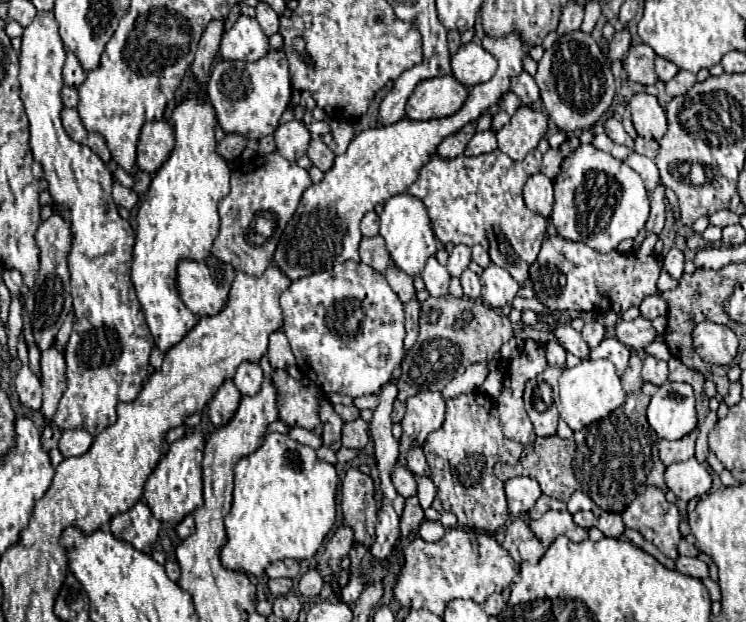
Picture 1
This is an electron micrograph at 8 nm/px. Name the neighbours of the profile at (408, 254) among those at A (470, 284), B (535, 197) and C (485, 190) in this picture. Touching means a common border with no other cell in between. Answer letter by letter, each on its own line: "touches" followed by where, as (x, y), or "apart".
A: apart
B: apart
C: touches (426, 212)

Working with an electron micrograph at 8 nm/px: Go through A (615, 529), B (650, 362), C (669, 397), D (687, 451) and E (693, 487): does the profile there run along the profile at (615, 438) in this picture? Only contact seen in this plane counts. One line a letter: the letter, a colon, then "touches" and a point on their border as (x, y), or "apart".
A: touches (613, 512)
B: touches (652, 383)
C: touches (646, 415)
D: touches (658, 454)
E: touches (664, 479)

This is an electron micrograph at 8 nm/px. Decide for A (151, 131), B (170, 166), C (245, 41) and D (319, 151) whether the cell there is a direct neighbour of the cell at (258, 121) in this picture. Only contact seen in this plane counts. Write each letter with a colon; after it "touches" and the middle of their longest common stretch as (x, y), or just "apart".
A: apart
B: touches (213, 110)
C: touches (245, 61)
D: apart

